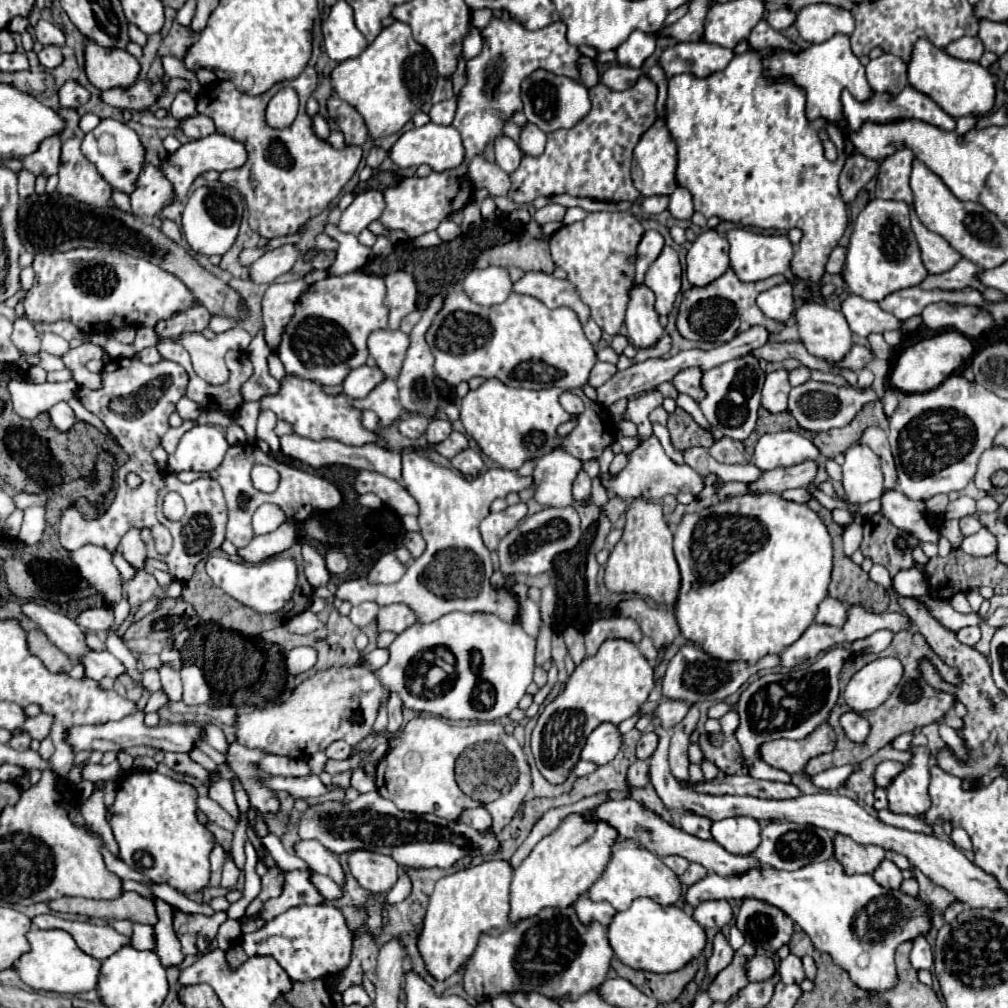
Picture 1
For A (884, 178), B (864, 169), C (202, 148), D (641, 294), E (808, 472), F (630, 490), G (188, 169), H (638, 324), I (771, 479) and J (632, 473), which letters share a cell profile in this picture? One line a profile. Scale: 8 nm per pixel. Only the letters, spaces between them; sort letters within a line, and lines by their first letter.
A
B
C G
D H
E I
F J

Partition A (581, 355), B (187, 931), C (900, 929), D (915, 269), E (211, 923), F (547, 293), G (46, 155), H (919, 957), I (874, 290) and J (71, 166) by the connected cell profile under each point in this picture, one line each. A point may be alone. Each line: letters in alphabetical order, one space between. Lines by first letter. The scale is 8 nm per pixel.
A
B E
C
D I
F
G
H
J

